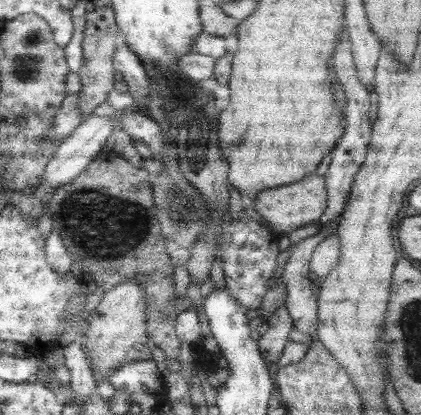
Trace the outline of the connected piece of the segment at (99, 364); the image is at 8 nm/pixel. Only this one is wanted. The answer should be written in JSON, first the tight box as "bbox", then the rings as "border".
{"bbox":[83,280,152,383],"border":[[[134,280],[124,282],[102,293],[101,301],[96,311],[89,316],[89,329],[83,345],[88,351],[88,360],[92,362],[96,383],[108,379],[112,370],[128,362],[148,361],[152,354],[147,344],[146,301],[144,301],[144,286]]]}

